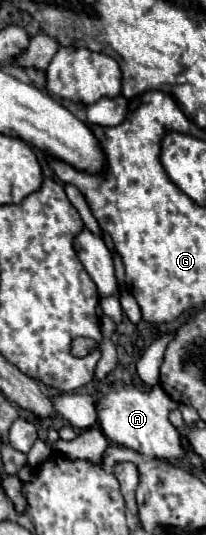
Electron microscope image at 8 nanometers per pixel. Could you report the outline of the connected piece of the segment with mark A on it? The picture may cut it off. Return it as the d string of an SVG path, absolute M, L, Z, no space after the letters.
M112 382L96 398L96 412L98 412L100 428L104 424L102 432L112 444L134 448L148 456L164 458L170 462L184 458L182 436L176 432L176 428L168 420L170 410L176 406L178 404L160 386L154 386L150 392L140 392L134 386Z

